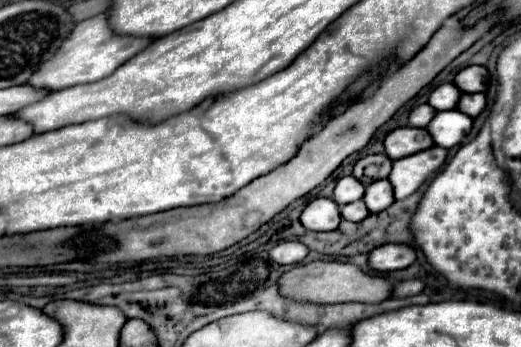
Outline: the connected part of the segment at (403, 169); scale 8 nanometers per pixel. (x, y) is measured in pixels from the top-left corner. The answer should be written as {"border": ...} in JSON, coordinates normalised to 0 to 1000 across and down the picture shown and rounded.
{"border":[[[829,418],[825,429],[795,441],[791,452],[772,452],[768,464],[756,464],[745,504],[745,522],[756,539],[756,568],[775,573],[791,562],[825,510],[825,499],[833,499],[852,470],[852,458],[856,429]]]}

